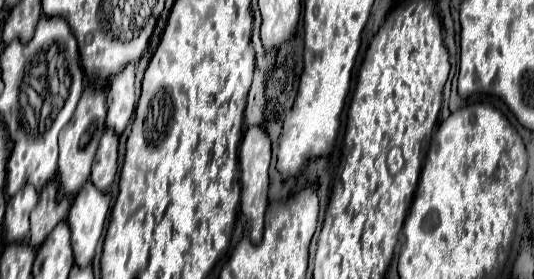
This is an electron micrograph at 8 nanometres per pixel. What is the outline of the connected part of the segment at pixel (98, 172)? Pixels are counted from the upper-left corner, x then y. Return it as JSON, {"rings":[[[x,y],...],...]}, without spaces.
{"rings":[[[107,129],[101,137],[101,143],[93,161],[93,173],[91,173],[93,185],[99,187],[101,191],[107,191],[107,187],[113,183],[117,175],[117,169],[119,169],[117,149],[119,149],[119,137]]]}

